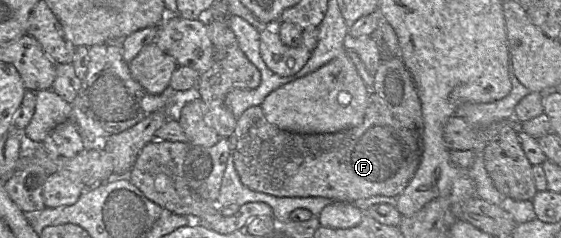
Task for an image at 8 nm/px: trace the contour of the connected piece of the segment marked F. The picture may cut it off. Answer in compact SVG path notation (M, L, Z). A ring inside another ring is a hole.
M373 91L363 122L331 134L283 131L264 116L261 106L251 106L237 119L234 130L234 166L243 185L277 197L321 196L333 202L352 203L382 195L399 196L420 164L420 149L412 132L395 119Z

